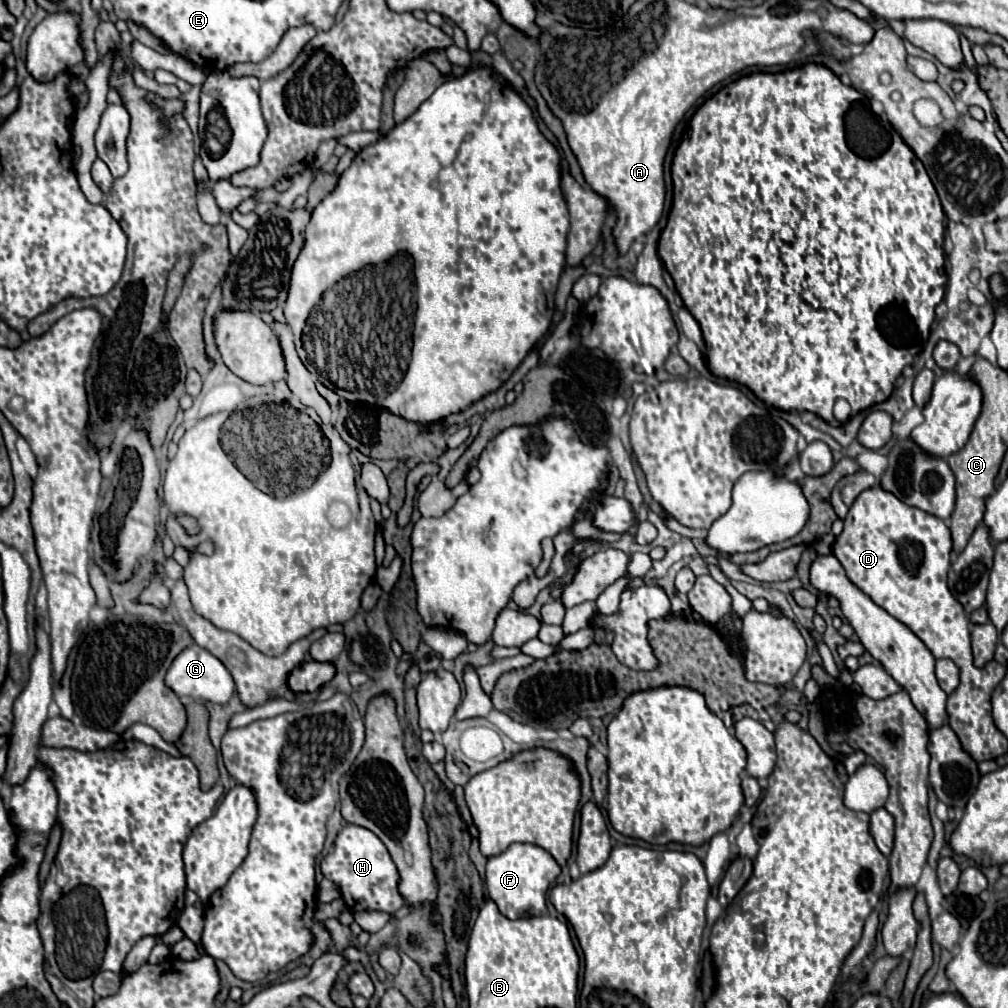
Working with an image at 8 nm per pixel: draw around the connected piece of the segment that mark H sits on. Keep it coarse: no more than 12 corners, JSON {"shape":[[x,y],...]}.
{"shape":[[349,823],[321,873],[351,911],[395,913],[397,867],[375,833]]}

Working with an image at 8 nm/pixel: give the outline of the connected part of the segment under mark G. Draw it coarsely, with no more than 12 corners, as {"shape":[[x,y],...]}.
{"shape":[[207,649],[175,657],[165,681],[179,697],[227,703],[235,681]]}

